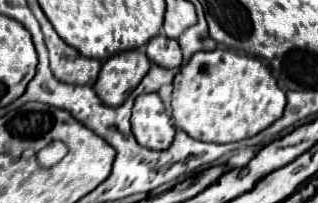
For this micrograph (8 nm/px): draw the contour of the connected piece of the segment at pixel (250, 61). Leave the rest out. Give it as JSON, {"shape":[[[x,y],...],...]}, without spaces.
{"shape":[[[230,49],[194,53],[194,57],[186,65],[182,65],[174,77],[174,91],[172,91],[174,125],[200,141],[232,143],[232,141],[242,141],[246,137],[254,137],[256,133],[272,125],[276,119],[280,119],[284,107],[286,107],[286,95],[276,85],[276,79],[272,77],[270,69],[260,59],[238,55]]]}

